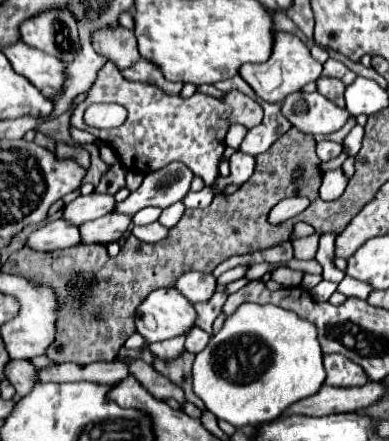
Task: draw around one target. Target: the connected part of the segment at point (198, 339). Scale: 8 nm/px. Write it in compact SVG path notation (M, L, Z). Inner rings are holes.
M194 327L190 329L190 333L186 333L186 349L192 351L192 353L198 353L206 347L210 335L206 331L202 331L200 327Z

